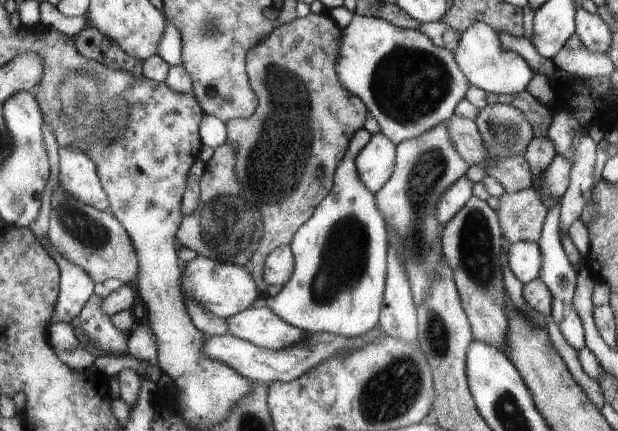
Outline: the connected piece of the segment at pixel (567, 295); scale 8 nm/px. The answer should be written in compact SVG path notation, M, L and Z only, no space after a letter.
M558 202L552 210L548 210L541 230L540 240L537 242L540 252L542 252L542 268L540 268L539 278L545 281L546 286L553 293L552 318L558 323L562 336L578 351L585 347L585 327L580 314L573 307L573 296L577 290L577 273L572 264L570 264L568 255L562 246L560 228L558 226L560 208L561 202Z

